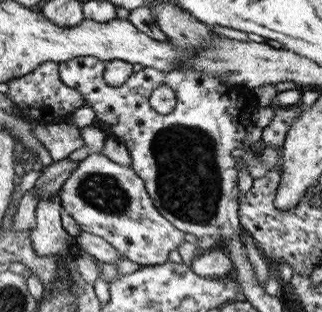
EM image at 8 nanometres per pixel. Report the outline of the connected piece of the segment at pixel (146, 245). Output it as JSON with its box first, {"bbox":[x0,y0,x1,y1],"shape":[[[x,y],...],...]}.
{"bbox":[59,153,184,266],"shape":[[[89,153],[86,158],[77,162],[77,167],[62,183],[59,199],[61,208],[74,219],[82,232],[96,234],[121,253],[122,257],[138,265],[154,266],[165,263],[168,252],[184,242],[184,233],[174,228],[154,208],[143,187],[143,180],[130,167],[116,164],[102,153]]]}

